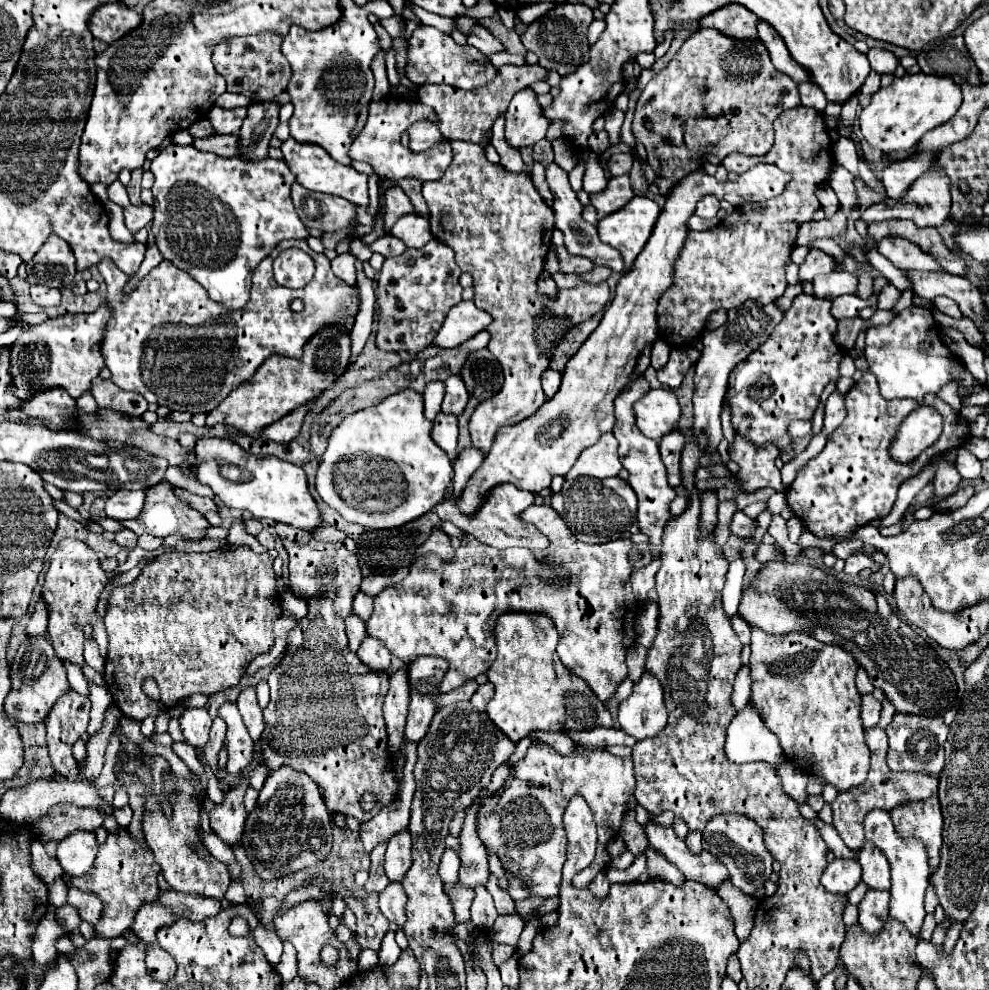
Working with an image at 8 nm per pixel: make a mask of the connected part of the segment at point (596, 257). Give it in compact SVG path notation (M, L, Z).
M550 164L546 168L546 178L548 178L548 184L550 184L550 190L554 194L554 204L552 204L552 210L554 210L554 218L556 218L556 228L564 234L564 246L570 254L574 256L584 256L584 258L590 258L594 262L594 266L608 266L612 272L622 272L624 266L622 266L622 258L618 254L618 250L614 250L612 246L606 246L604 242L600 242L598 238L598 230L594 224L588 224L584 218L582 218L582 210L584 206L580 204L576 192L570 188L568 184L568 174L558 168L556 164Z

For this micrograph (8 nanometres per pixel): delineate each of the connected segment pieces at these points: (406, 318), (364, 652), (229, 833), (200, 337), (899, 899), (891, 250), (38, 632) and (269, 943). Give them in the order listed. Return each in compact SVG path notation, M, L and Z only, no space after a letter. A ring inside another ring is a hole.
M436 238L422 250L406 250L400 256L388 258L376 286L376 300L380 306L376 346L388 352L422 352L428 348L448 310L462 300L460 274L462 272L454 262L454 250Z
M366 636L356 654L372 670L386 670L390 666L390 652L382 642L378 642L378 638Z
M242 780L234 790L226 792L226 798L220 806L214 806L210 810L210 828L228 846L240 846L242 830L248 816L242 802L246 788L248 788L248 780Z
M282 240L270 252L270 256L266 256L254 270L250 302L242 310L226 310L224 306L218 306L216 302L210 302L206 290L198 282L194 282L190 274L178 270L172 262L166 262L166 260L162 260L156 268L152 268L150 274L138 282L134 292L124 296L122 288L124 284L128 284L130 278L122 274L114 266L114 262L104 258L98 264L98 272L102 274L108 288L104 304L110 308L112 320L108 322L106 334L102 338L102 356L106 360L108 370L112 372L112 382L122 390L132 390L132 392L142 394L150 404L168 406L172 410L184 410L192 414L198 414L198 412L206 414L214 410L234 388L246 382L268 356L280 354L280 356L300 358L306 346L306 340L310 340L314 334L318 334L326 326L336 326L344 334L348 334L360 310L358 290L348 286L340 278L336 278L330 268L330 260L324 254L316 254L316 252L312 252L316 274L310 280L310 284L300 290L282 288L280 284L276 284L272 276L272 262L286 248L300 248L304 252L312 252L312 248L304 240ZM294 298L300 298L304 302L302 312L294 312L290 308Z
M872 810L866 820L864 820L864 830L866 830L866 840L872 842L874 846L878 846L888 864L890 864L890 916L900 920L914 936L918 936L922 920L926 916L924 910L924 894L926 888L930 886L930 864L928 864L928 854L926 854L926 846L922 846L922 842L918 842L918 838L902 838L888 812L884 810Z
M886 238L878 242L878 252L884 254L900 270L918 270L918 272L940 272L936 258L922 252L916 244L902 238Z
M38 600L38 604L34 606L34 612L30 616L30 622L26 626L26 632L30 636L46 636L46 626L48 626L46 604L44 604L44 600Z
M262 924L254 930L254 938L256 938L256 944L264 950L268 962L276 966L282 956L282 940L274 932L268 932Z

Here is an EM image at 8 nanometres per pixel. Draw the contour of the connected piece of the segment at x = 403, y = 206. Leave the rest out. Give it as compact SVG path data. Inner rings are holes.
M390 188L386 192L386 212L384 212L384 232L390 234L390 226L394 226L394 222L400 218L400 216L406 216L406 214L414 214L414 206L410 204L408 196L400 190L400 188Z

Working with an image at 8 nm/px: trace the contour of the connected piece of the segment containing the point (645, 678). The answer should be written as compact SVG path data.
M644 672L634 684L632 694L618 706L620 728L636 740L654 738L666 726L666 706L658 678Z

